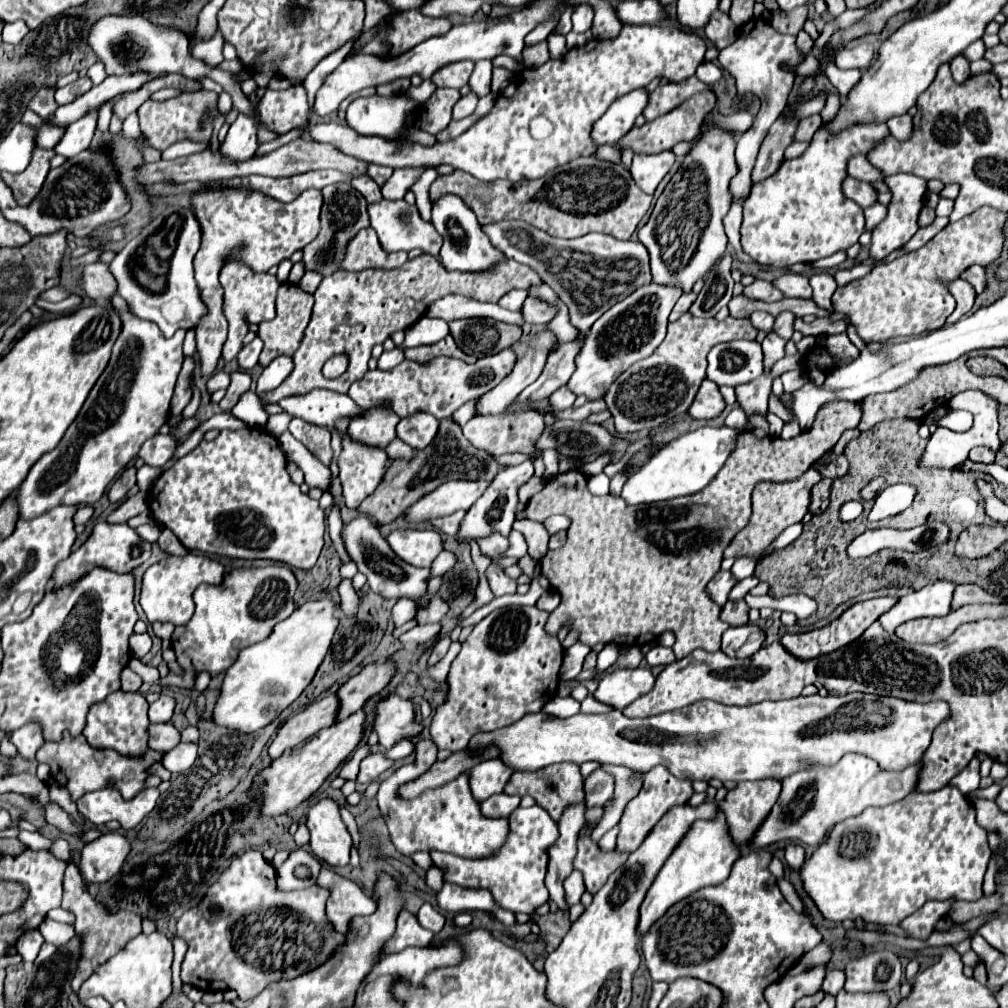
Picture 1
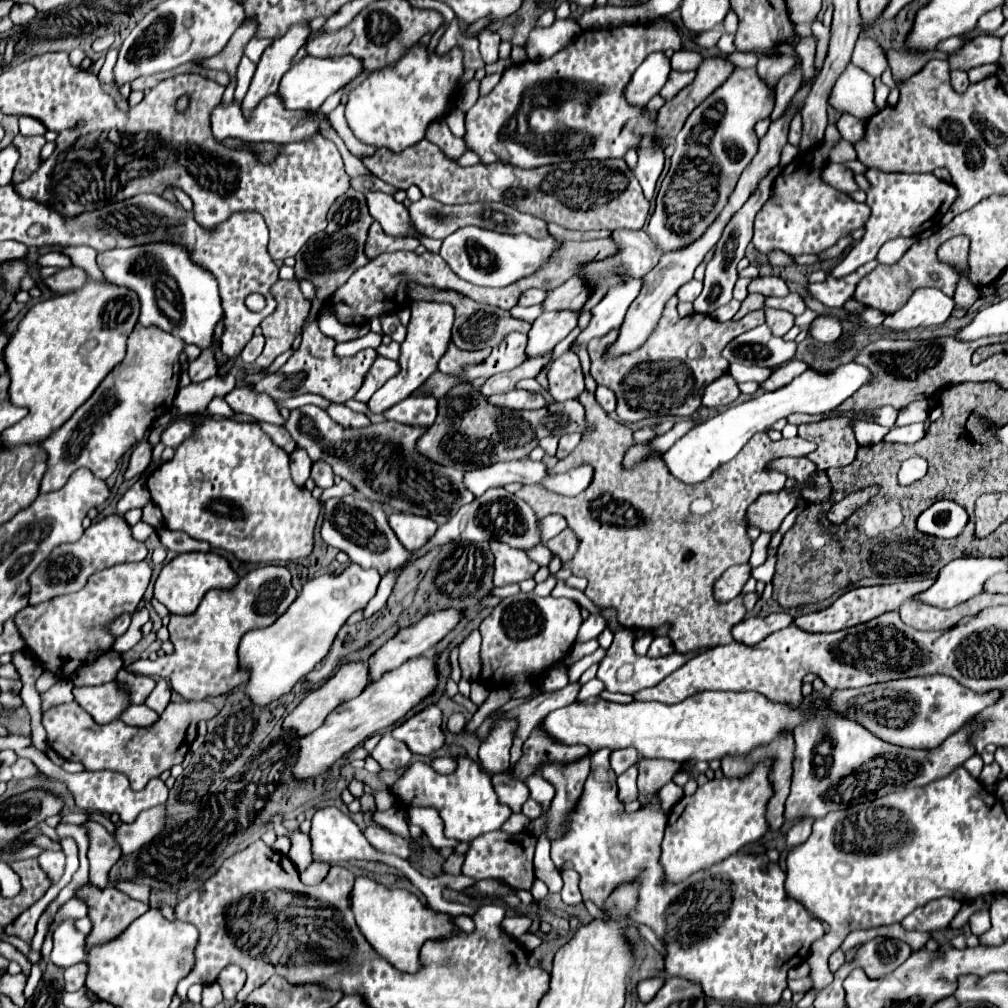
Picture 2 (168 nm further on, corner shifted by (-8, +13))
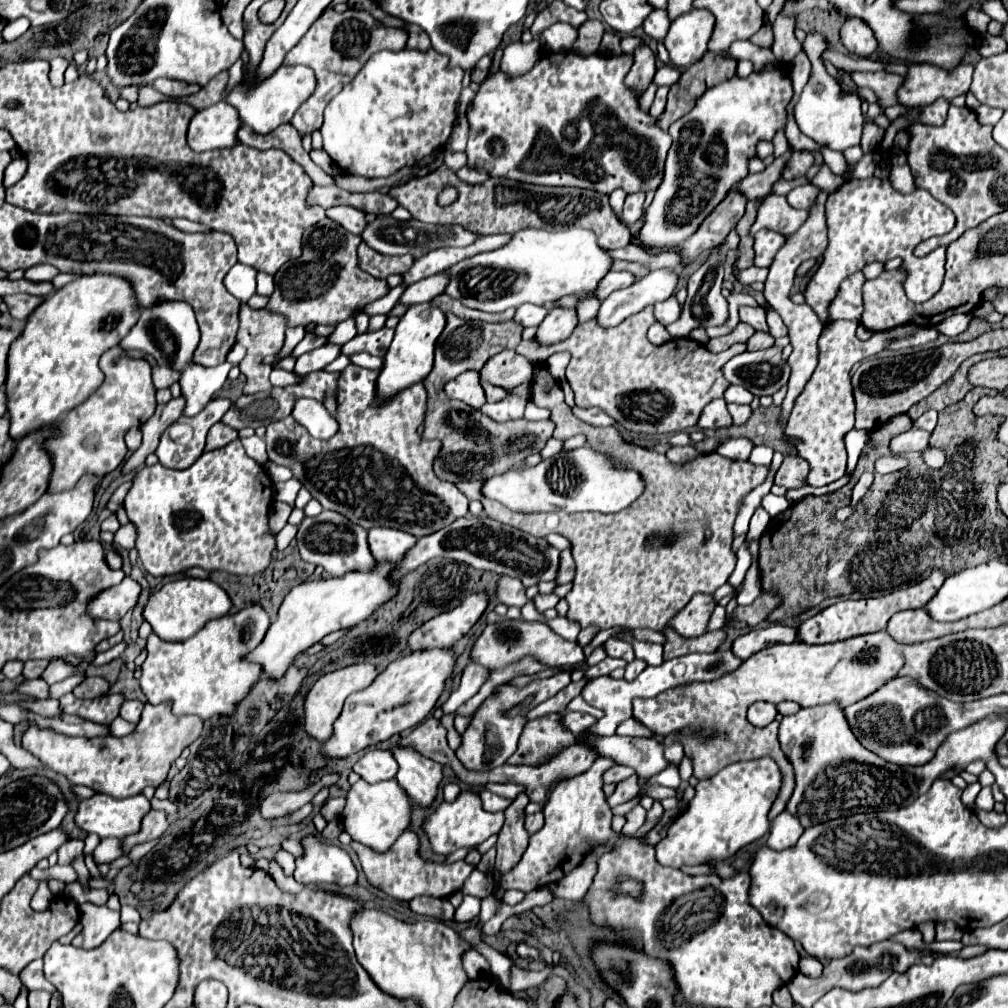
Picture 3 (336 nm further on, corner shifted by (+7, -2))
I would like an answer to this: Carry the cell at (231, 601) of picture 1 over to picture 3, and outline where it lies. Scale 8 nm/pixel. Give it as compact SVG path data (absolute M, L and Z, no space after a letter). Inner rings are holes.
M257 604L225 618L215 618L185 642L165 642L151 634L147 638L147 658L143 662L143 674L139 678L141 690L151 704L165 700L173 702L173 712L193 714L203 720L213 716L233 716L235 706L249 696L263 674L261 664L251 664L245 656L255 650L271 620Z

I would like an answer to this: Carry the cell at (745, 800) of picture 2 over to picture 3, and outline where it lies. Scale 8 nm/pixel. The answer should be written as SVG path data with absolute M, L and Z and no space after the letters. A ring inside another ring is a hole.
M757 758L747 762L735 762L729 768L723 768L709 780L701 780L695 786L695 796L691 798L687 810L671 824L667 836L655 846L657 862L671 868L681 868L685 864L703 864L707 860L725 860L733 856L739 848L759 840L769 830L769 810L775 802L779 788L781 788L783 774L775 760L771 758Z

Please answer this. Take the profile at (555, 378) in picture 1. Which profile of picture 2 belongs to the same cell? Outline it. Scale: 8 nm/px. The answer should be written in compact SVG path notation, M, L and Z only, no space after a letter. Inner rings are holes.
M626 279L624 285L612 287L606 293L606 297L600 301L600 305L596 305L592 309L592 317L590 317L586 329L582 329L582 333L576 337L574 347L588 345L590 339L604 337L612 329L618 329L624 321L624 313L626 313L628 305L638 295L640 285L642 285L642 279Z

